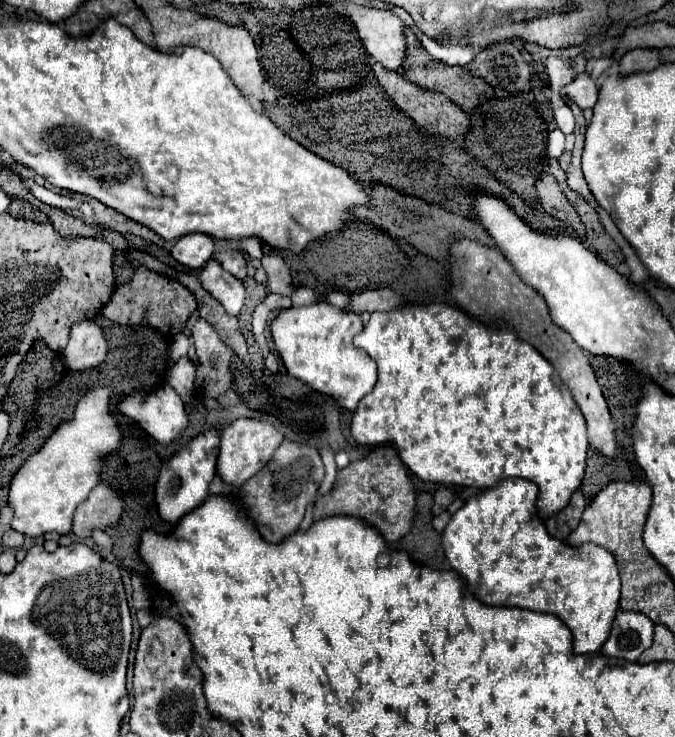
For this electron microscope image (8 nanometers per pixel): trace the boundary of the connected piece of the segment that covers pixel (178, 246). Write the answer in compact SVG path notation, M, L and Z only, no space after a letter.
M186 234L176 240L172 256L188 268L204 268L214 254L214 240L206 234Z

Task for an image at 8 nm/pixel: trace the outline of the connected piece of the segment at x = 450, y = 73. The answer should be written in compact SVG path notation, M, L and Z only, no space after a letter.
M416 46L416 48L408 48L406 50L406 74L404 78L414 82L416 86L424 88L424 90L432 90L432 92L440 92L444 94L446 98L450 98L458 108L462 108L464 112L470 112L474 110L478 104L482 104L484 100L490 100L494 98L494 88L490 88L490 84L478 80L478 76L472 76L468 68L458 68L458 66L446 66L446 64L440 64L436 60L432 60L432 56L422 48L422 46Z

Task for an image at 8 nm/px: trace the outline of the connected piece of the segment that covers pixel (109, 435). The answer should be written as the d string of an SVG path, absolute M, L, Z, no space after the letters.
M94 388L76 406L74 420L60 424L60 428L48 438L38 454L32 454L12 478L8 504L14 510L10 526L28 536L38 538L46 532L70 534L72 516L80 502L84 502L90 490L98 484L102 458L118 448L120 426L108 412L110 390Z

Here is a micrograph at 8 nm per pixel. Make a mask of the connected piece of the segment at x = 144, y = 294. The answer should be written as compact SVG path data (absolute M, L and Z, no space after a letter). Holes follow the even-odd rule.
M144 268L144 272L138 272L136 278L124 286L120 286L110 302L102 308L102 316L110 320L112 324L132 326L132 324L150 324L152 328L160 330L162 334L174 334L182 332L196 310L196 300L188 288L184 288L180 282L170 280L162 274L150 272ZM162 288L164 288L164 300L162 300Z

